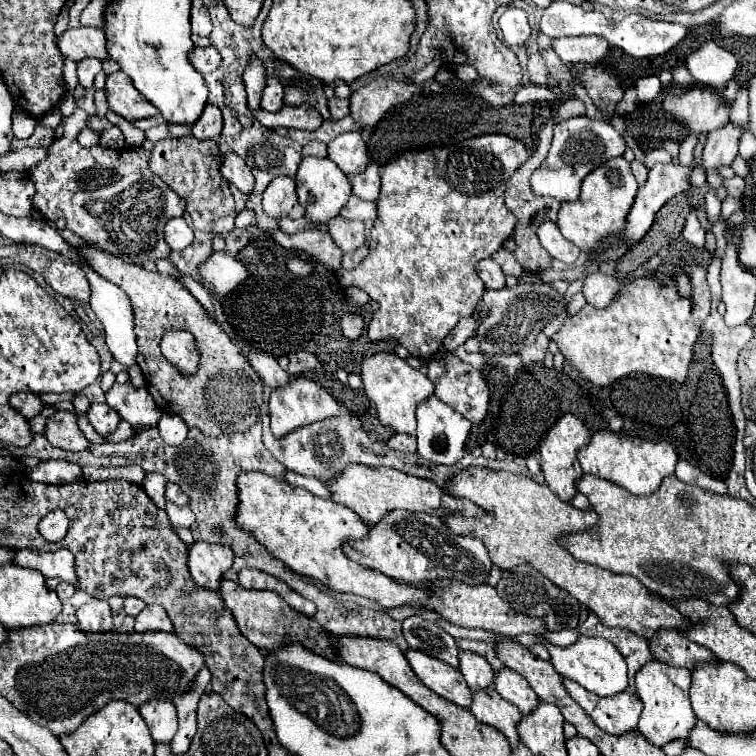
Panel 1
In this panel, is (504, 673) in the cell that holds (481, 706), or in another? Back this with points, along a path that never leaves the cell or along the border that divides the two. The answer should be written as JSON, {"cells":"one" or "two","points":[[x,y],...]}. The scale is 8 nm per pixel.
{"cells":"two","points":[[493,685],[495,690],[505,700],[508,700],[521,711],[522,715]]}

